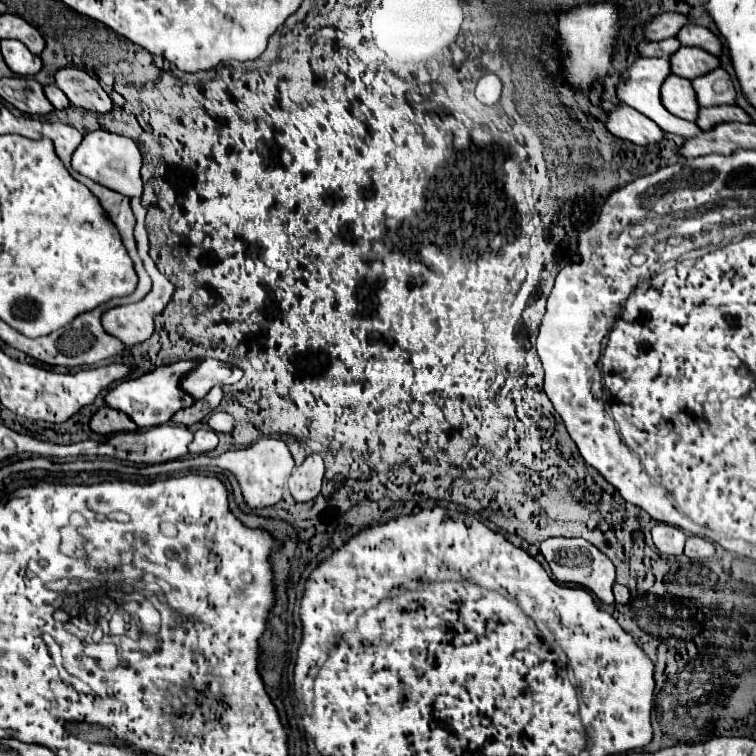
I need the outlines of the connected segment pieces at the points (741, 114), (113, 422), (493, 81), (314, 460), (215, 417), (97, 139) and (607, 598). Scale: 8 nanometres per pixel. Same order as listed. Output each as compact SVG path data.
M714 106L714 108L700 108L696 124L702 130L712 130L716 124L722 122L752 122L746 110L740 106Z
M110 406L100 408L92 420L90 428L98 434L116 434L116 432L136 432L138 426L120 410L114 410Z
M484 74L478 84L476 84L476 98L486 104L486 106L492 106L498 102L500 98L500 90L502 90L502 84L500 84L500 78L496 74Z
M318 454L306 456L306 460L298 468L294 468L292 476L288 478L288 488L294 500L296 502L314 500L320 494L322 476L324 476L322 458Z
M214 412L210 418L208 418L208 426L216 432L232 432L234 430L234 418L226 412Z
M106 130L88 132L72 154L72 166L80 174L92 178L94 182L98 182L110 190L116 190L130 198L142 194L142 178L140 178L142 154L140 154L136 142L130 138L124 138L124 136L106 132Z
M546 538L540 544L540 552L544 554L554 578L560 584L576 584L580 588L590 590L600 602L612 604L612 584L614 584L614 564L608 556L604 556L596 546L582 538Z

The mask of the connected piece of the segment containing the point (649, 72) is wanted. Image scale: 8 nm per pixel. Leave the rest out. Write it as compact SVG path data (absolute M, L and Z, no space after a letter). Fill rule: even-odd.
M638 58L620 78L618 86L616 86L616 92L618 92L618 98L628 104L630 108L642 112L644 116L648 116L650 120L654 120L664 132L672 132L672 134L678 134L678 136L684 136L684 138L692 138L696 134L702 134L702 130L694 124L694 122L688 122L688 120L682 120L682 118L676 118L672 112L668 112L664 108L664 104L660 102L660 86L664 84L664 78L672 76L672 70L670 70L670 62L668 58Z

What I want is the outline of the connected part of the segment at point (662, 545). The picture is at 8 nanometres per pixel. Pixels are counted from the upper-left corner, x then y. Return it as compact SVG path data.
M656 524L652 528L652 540L660 552L668 556L680 556L684 550L686 534L680 528L672 528L668 524Z

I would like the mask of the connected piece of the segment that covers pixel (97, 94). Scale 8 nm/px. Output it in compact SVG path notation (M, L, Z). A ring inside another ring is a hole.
M62 68L56 72L54 78L56 78L56 86L68 96L68 100L74 106L92 110L92 112L110 112L112 110L110 96L84 70Z

